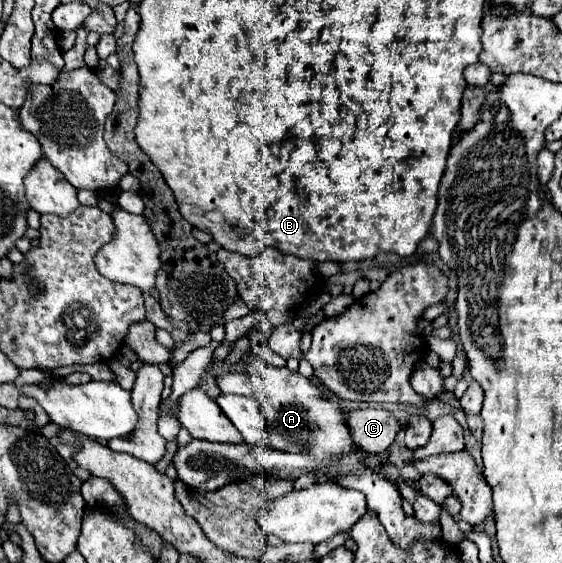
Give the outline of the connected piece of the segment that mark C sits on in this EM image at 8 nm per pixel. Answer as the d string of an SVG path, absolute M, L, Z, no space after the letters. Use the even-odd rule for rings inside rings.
M386 408L346 410L346 426L354 444L364 452L386 452L402 428L402 418Z

